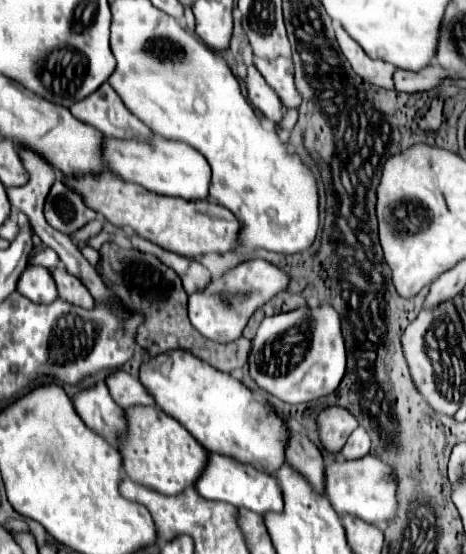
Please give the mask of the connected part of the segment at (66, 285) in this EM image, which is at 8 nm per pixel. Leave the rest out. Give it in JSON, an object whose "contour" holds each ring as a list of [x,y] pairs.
{"contour":[[[63,266],[53,268],[53,270],[51,270],[51,276],[53,276],[55,284],[57,284],[57,294],[59,294],[61,300],[71,302],[71,304],[81,306],[81,308],[93,308],[95,300],[93,300],[93,296],[87,292],[85,284],[83,284],[79,278],[75,278],[73,274],[69,274]]]}

